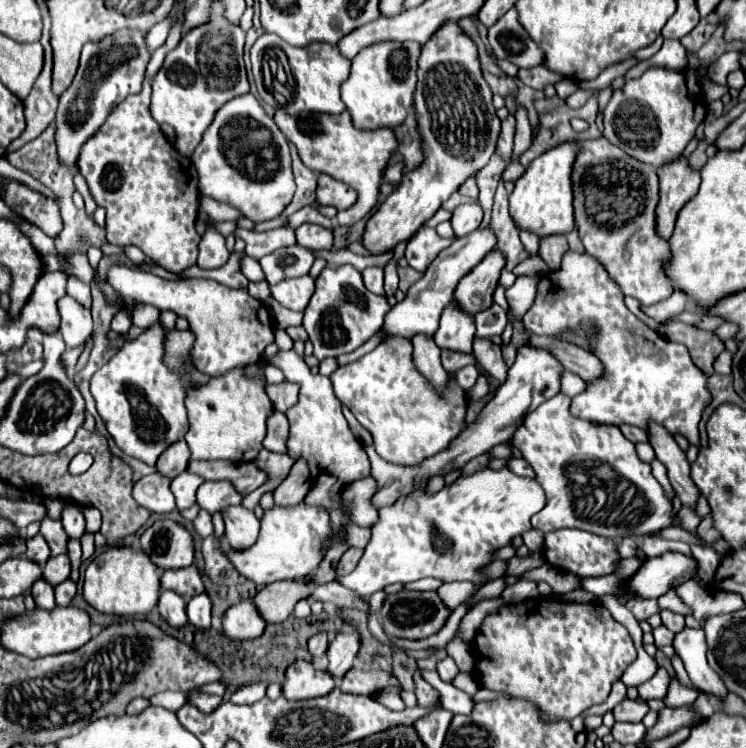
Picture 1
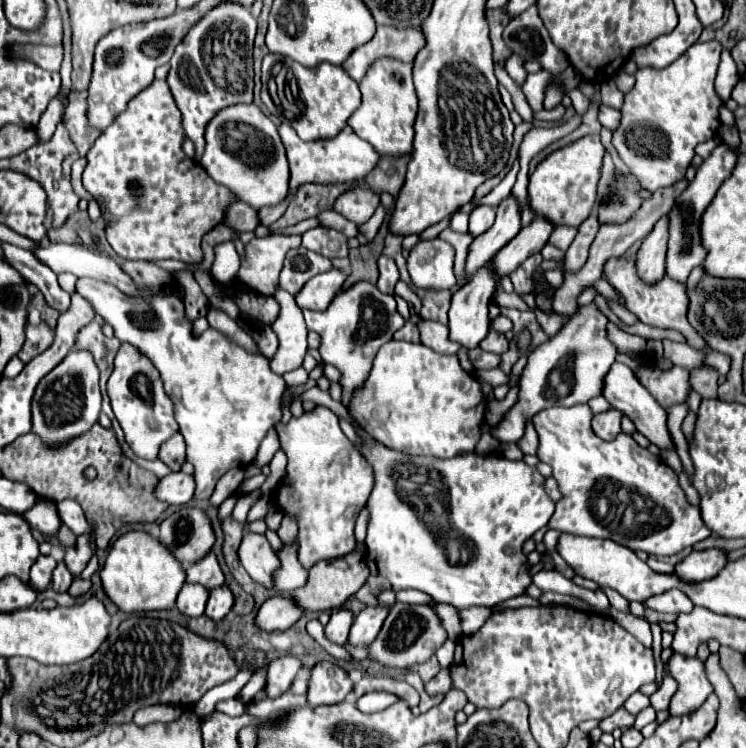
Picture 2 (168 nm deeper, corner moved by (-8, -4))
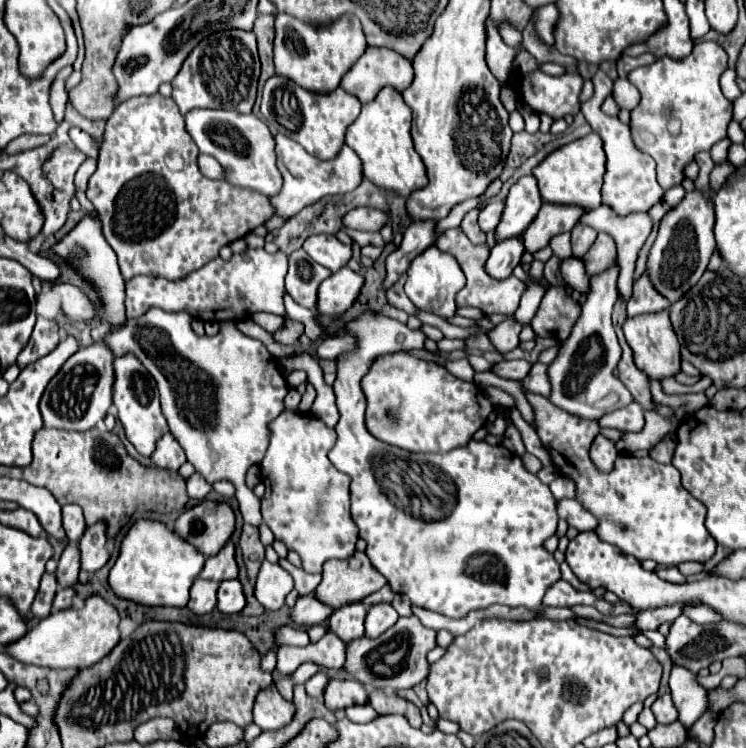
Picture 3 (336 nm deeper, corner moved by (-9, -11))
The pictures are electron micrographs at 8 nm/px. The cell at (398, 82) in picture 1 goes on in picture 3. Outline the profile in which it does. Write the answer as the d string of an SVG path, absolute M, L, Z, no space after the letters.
M386 86L372 102L366 102L362 106L360 116L354 120L354 124L350 124L346 132L346 144L360 156L364 176L386 190L394 190L400 196L408 196L412 190L428 184L426 168L412 144L410 128L410 106L404 102L402 94L396 88Z

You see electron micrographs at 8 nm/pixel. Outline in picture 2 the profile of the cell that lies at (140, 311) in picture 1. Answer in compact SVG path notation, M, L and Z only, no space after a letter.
M79 279L75 285L75 293L81 293L91 305L97 315L105 319L115 331L115 337L121 343L129 343L139 353L145 353L161 373L165 393L169 393L175 417L179 425L179 433L186 443L187 461L195 467L195 497L193 499L209 499L215 481L219 475L227 473L231 467L247 467L259 449L259 443L267 435L267 431L281 421L279 401L285 391L285 381L281 375L275 375L269 367L269 359L259 353L249 353L239 345L233 345L229 337L217 333L215 329L207 329L201 335L193 333L193 323L185 315L183 297L179 295L153 295L153 297L129 297L121 293L117 287L97 281L97 279Z

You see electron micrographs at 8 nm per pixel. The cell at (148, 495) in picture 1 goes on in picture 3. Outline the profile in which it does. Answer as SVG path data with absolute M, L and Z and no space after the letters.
M194 472L194 474L186 480L186 494L188 494L190 500L204 500L210 490L212 490L212 486L206 484L206 480L204 480L198 472Z

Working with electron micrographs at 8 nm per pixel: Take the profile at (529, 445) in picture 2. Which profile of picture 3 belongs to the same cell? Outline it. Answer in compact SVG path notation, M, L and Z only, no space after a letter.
M534 364L530 368L530 374L522 380L524 388L531 393L540 394L545 397L550 395L550 382L546 376L546 364Z

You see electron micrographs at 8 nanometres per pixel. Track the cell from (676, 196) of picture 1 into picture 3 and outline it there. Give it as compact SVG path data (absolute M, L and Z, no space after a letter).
M642 272L642 276L634 282L632 298L628 300L628 316L660 312L660 310L666 310L668 306L670 306L670 302L666 300L666 296L658 294L658 290L652 286L648 274Z

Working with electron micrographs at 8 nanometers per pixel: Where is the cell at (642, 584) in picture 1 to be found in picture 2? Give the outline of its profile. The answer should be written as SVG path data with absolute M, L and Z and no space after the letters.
M721 549L693 551L679 565L675 565L675 573L681 575L683 581L705 581L715 577L727 565L727 553Z

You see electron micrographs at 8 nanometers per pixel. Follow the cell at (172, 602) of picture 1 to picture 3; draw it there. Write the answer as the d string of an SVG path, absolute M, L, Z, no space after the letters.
M196 580L190 588L190 602L188 608L194 614L208 614L212 612L212 608L216 606L216 590L218 590L218 582L212 580Z

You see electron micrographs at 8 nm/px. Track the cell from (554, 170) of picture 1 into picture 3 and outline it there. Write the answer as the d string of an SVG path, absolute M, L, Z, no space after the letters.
M594 132L554 150L544 162L540 162L532 170L534 178L538 180L542 202L578 206L584 212L598 208L602 204L600 188L602 188L602 176L606 168L604 164L606 164L606 154L602 150L602 140Z

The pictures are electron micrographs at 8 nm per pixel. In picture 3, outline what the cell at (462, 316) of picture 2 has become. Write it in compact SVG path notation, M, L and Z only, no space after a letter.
M520 236L496 244L490 250L490 258L486 260L486 274L494 280L508 278L512 274L514 266L520 264L522 254L524 254L524 248L522 248L522 238Z

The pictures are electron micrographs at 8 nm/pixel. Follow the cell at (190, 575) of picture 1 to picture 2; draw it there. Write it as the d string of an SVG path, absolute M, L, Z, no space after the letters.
M213 551L209 555L205 555L201 561L187 567L187 581L189 583L201 583L207 589L215 589L215 587L225 583L225 575L223 575Z

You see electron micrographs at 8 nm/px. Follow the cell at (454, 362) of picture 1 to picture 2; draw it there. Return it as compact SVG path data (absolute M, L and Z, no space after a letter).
M481 347L471 349L471 351L469 351L469 359L471 359L471 363L473 363L473 367L475 367L477 371L479 371L479 369L495 369L495 367L499 367L499 363L501 363L501 355L487 353L487 351L483 351Z

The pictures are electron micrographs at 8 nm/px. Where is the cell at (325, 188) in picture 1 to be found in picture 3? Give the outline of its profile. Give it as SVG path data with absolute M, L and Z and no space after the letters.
M354 208L344 216L344 226L354 228L354 230L364 230L364 232L378 232L386 224L388 216L376 208Z

